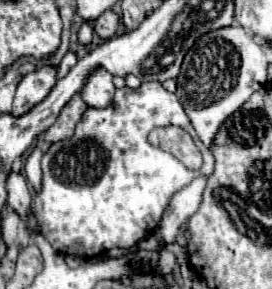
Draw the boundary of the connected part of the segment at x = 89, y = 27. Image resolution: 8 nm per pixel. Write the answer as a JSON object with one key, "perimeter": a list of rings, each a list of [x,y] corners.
{"perimeter":[[[82,22],[80,30],[78,30],[78,42],[82,46],[90,46],[92,44],[92,38],[94,38],[94,24],[92,22]]]}

